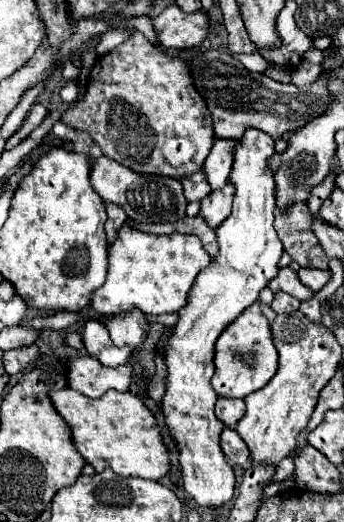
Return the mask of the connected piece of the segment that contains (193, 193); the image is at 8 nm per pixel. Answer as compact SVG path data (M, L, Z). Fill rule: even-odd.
M203 171L195 173L195 177L187 177L187 181L183 181L183 189L185 189L187 201L201 201L203 197L207 197L211 193L211 187L207 185Z

